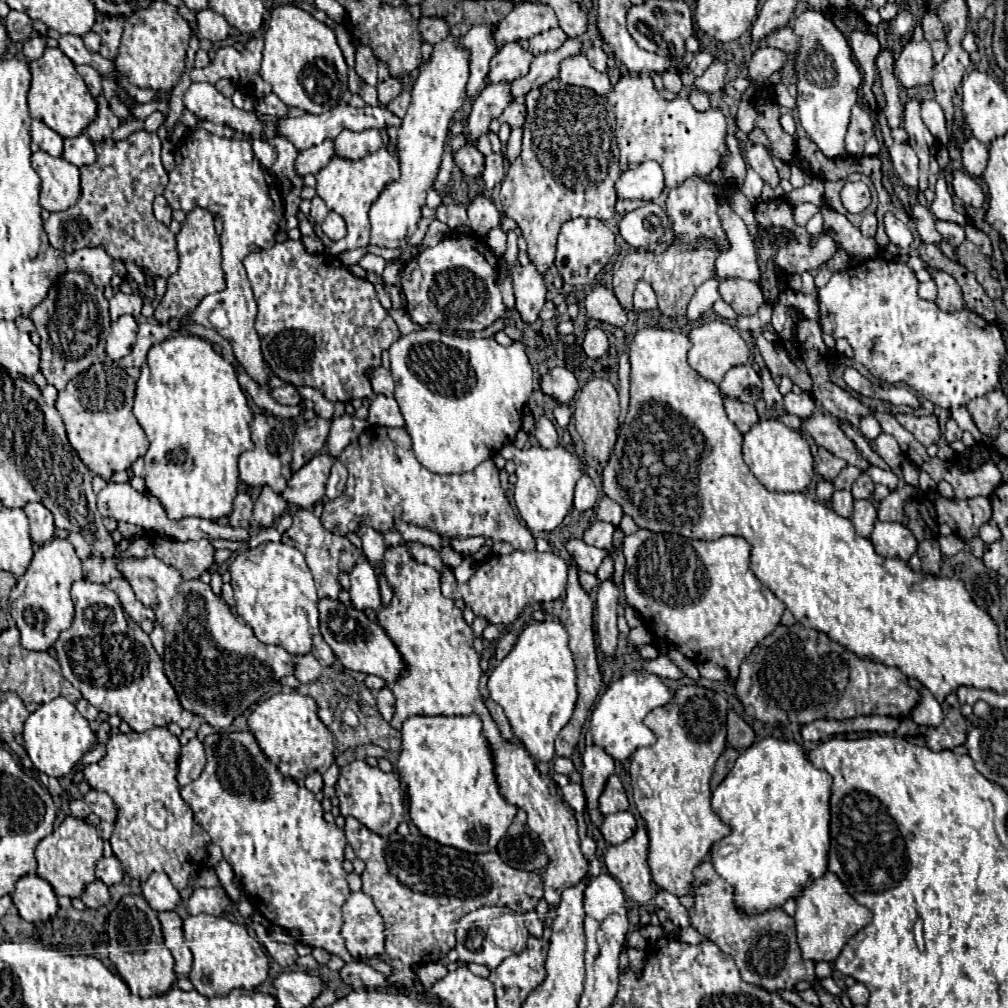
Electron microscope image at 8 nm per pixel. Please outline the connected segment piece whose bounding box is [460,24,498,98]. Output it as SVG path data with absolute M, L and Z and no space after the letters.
M476 26L460 36L460 48L470 54L470 78L466 88L466 98L478 96L486 86L486 74L490 70L490 60L498 52L492 40L492 26Z

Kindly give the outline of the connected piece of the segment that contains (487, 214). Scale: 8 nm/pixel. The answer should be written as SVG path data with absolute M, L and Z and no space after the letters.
M478 196L468 204L468 218L470 218L470 228L476 234L488 234L492 228L498 226L500 210L486 196Z

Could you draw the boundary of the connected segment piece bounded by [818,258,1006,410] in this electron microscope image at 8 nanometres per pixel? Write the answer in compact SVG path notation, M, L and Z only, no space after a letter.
M872 258L850 266L842 274L834 274L830 282L818 290L818 308L820 320L824 320L826 326L830 324L826 330L830 330L834 338L846 338L854 348L854 360L864 364L874 378L890 386L904 382L940 408L966 406L970 400L994 390L1000 382L1000 364L1006 354L1000 328L970 310L942 312L934 302L920 298L916 274L902 262Z

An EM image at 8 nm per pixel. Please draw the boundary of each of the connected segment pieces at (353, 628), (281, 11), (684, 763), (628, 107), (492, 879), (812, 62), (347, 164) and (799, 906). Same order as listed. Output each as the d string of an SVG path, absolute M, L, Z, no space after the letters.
M322 598L318 604L318 610L320 610L320 632L328 642L328 646L334 650L336 658L346 668L362 674L376 674L384 678L388 686L400 680L400 676L406 672L406 662L398 652L396 644L388 638L388 634L384 636L384 628L378 622L370 620L370 626L368 626L368 618L364 612L356 608L346 608L342 602L330 600L330 598Z
M284 4L276 6L270 12L270 22L264 32L264 58L262 58L262 68L260 76L272 86L272 92L286 104L286 106L296 106L312 114L322 114L326 112L328 106L316 104L304 90L302 86L302 72L308 64L316 62L318 58L324 58L334 64L339 80L343 83L348 79L348 67L342 56L342 50L336 42L334 30L326 26L324 22L316 20L310 12L294 6L294 4Z
M696 684L682 686L674 692L670 704L652 710L644 720L644 724L656 734L656 744L638 748L630 758L634 802L640 816L646 820L650 838L648 864L652 880L674 896L684 896L692 890L692 870L710 852L712 844L730 832L730 828L710 808L710 776L714 772L714 762L726 748L726 714L728 702L722 694Z
M624 74L608 94L608 102L614 106L616 116L616 140L620 150L620 170L628 164L640 164L654 160L662 166L668 188L678 188L692 176L710 174L728 154L726 148L726 118L720 110L710 108L708 112L696 112L688 98L666 102L654 88L648 74L630 76Z
M352 816L346 818L344 834L346 834L348 844L354 848L356 856L366 864L366 870L362 874L362 892L374 900L376 910L384 918L386 954L388 954L388 964L394 968L388 980L394 986L402 986L402 988L412 986L416 978L416 972L412 970L412 966L438 962L442 956L446 956L448 950L454 948L456 924L468 912L482 908L482 906L508 906L512 912L524 914L524 912L534 910L544 894L542 878L536 872L516 870L504 864L496 852L468 854L468 852L438 844L420 834L400 836L398 832L392 832L384 840L382 836L368 830L364 824L360 824Z
M816 10L802 12L794 20L794 32L802 40L800 56L796 60L800 124L822 154L846 154L844 136L862 82L862 76L852 62L850 46L842 32L832 24L832 19Z
M380 148L378 152L374 154L368 154L360 160L348 160L348 158L342 158L342 156L334 156L326 168L322 168L318 174L316 174L316 192L318 196L326 202L326 206L334 212L338 212L344 222L346 222L346 246L348 250L354 250L354 248L362 248L367 246L370 240L370 222L369 222L369 210L372 206L372 202L378 198L378 194L384 190L384 186L390 182L390 180L396 180L400 176L400 170L398 170L398 160L386 150L386 148Z
M826 872L820 880L814 880L800 898L796 898L796 932L798 946L802 950L804 960L812 962L834 962L842 952L848 938L852 938L858 930L862 930L870 920L872 912L860 906L844 888L844 884L836 878L836 874Z

